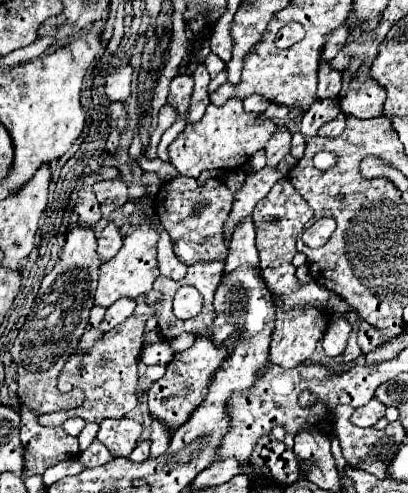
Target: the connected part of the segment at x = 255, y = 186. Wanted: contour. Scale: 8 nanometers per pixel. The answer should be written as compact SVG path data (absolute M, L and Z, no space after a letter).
M264 167L262 171L258 173L250 173L242 185L242 189L234 195L234 205L232 205L232 211L228 215L228 221L224 225L224 231L226 231L226 237L230 239L234 227L238 225L238 221L246 215L252 213L254 205L272 189L272 185L282 179L282 173L278 173L276 169L272 167Z

